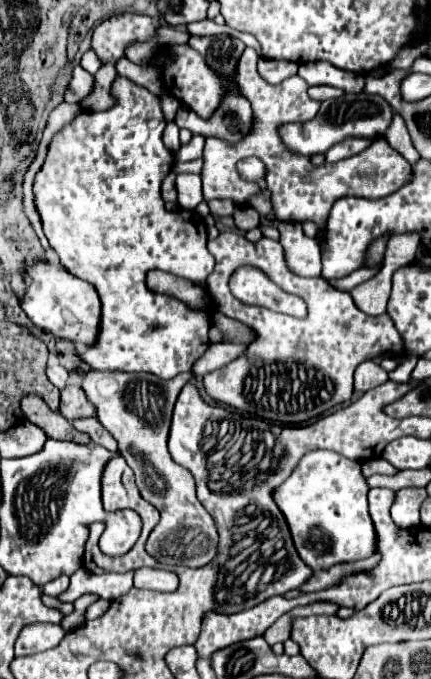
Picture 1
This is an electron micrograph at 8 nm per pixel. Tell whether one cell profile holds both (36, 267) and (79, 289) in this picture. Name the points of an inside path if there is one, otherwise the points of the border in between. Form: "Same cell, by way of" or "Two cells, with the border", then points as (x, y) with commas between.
Same cell, by way of (57, 283)

